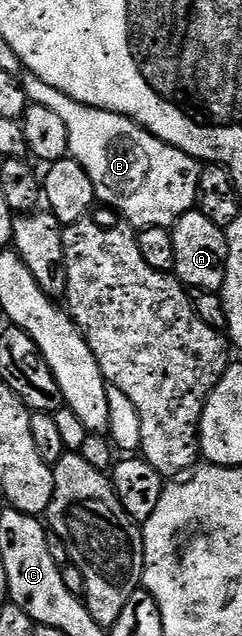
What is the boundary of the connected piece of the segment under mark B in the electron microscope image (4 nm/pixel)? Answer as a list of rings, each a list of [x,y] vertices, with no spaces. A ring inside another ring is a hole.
[[[30,73],[21,79],[25,93],[31,103],[45,105],[53,109],[65,121],[65,129],[69,129],[69,155],[89,173],[89,181],[95,186],[95,198],[100,204],[108,203],[111,207],[123,211],[128,224],[136,229],[145,227],[174,228],[175,222],[186,213],[196,210],[195,198],[199,188],[200,160],[186,155],[181,149],[170,147],[156,135],[150,135],[144,127],[138,125],[124,115],[112,111],[103,111],[100,107],[86,107],[73,97],[61,93],[61,89],[53,89],[53,85],[45,85],[41,77]]]

